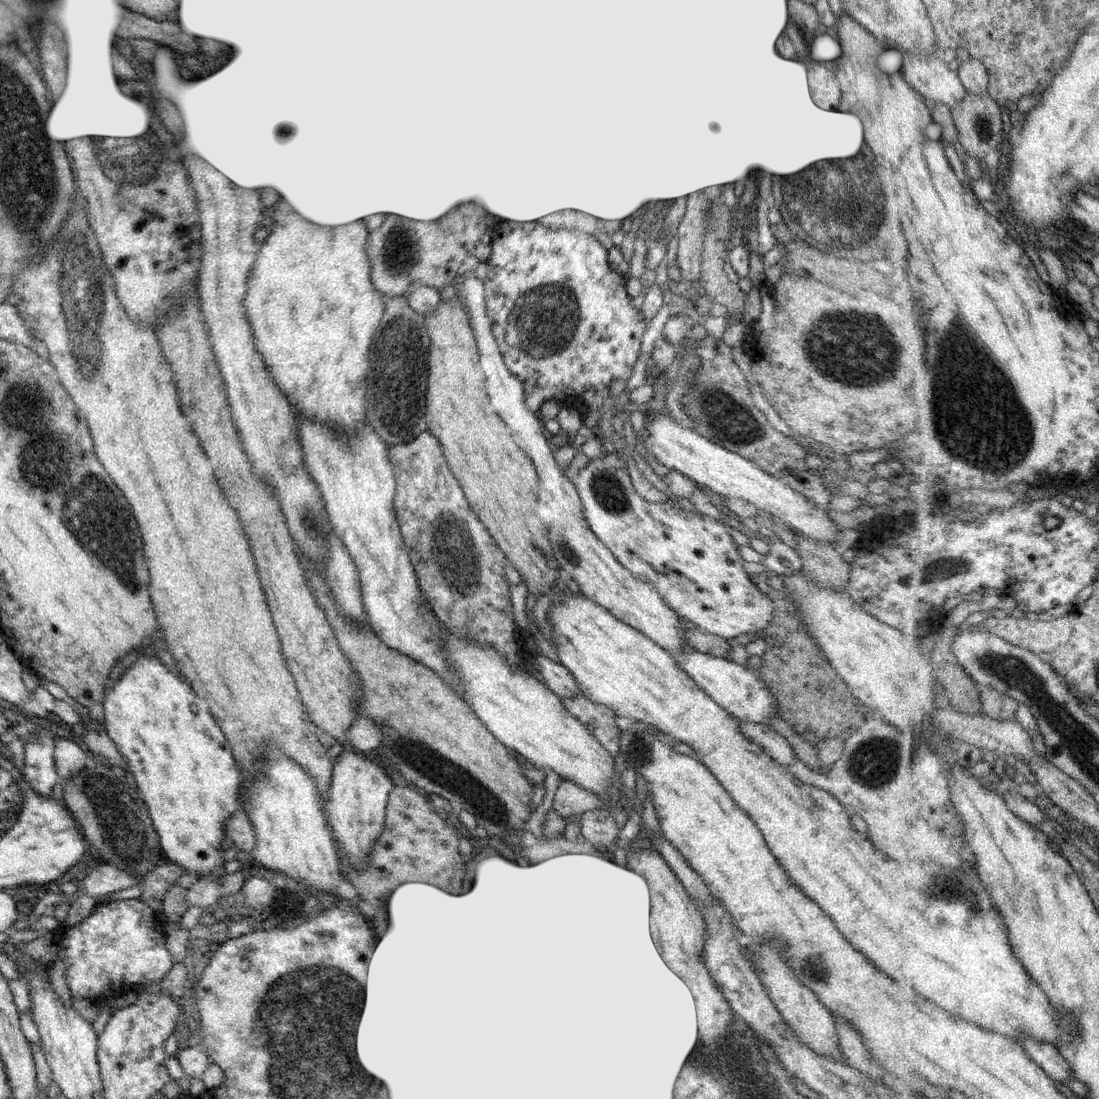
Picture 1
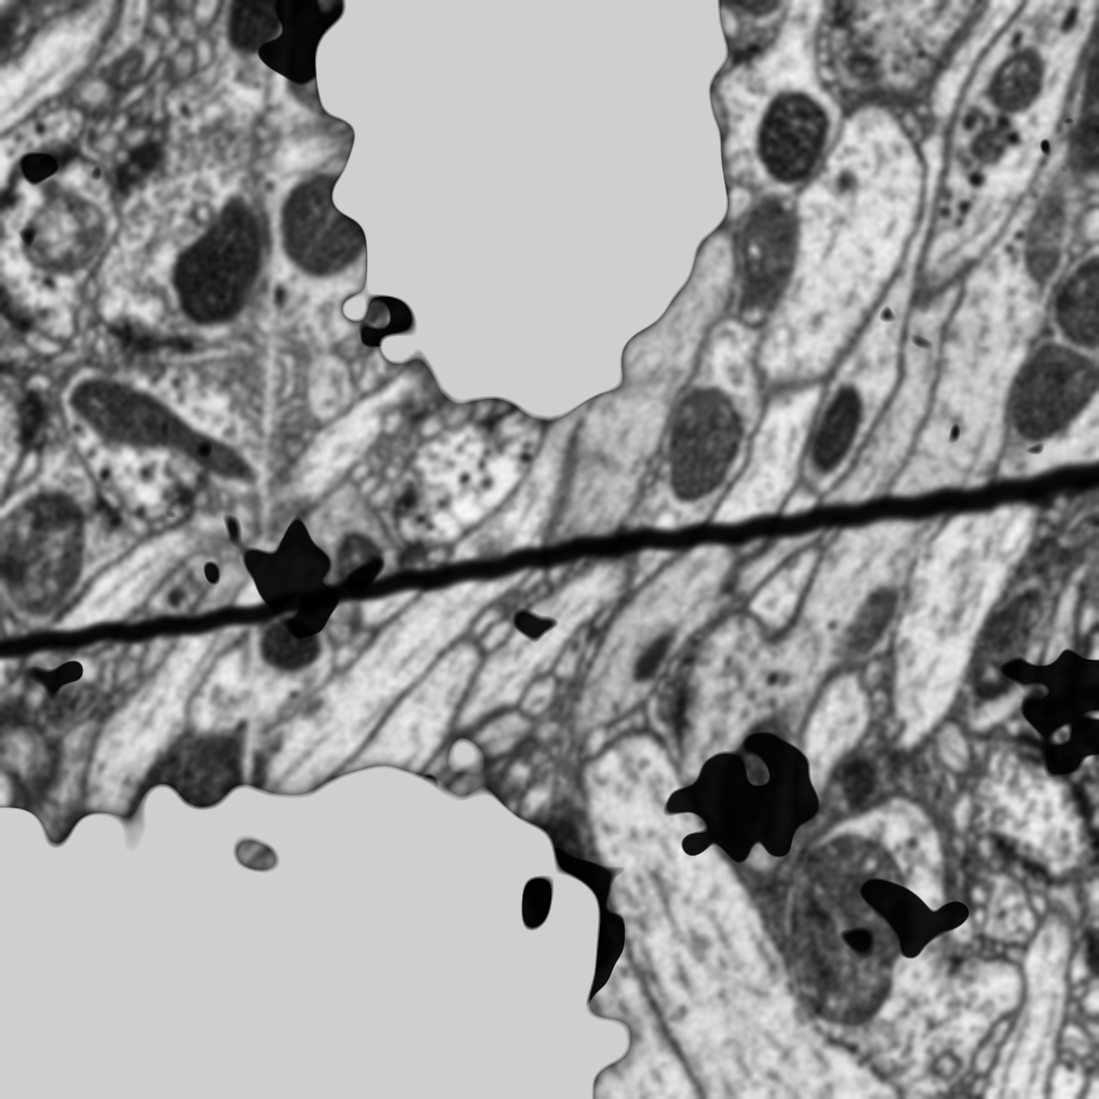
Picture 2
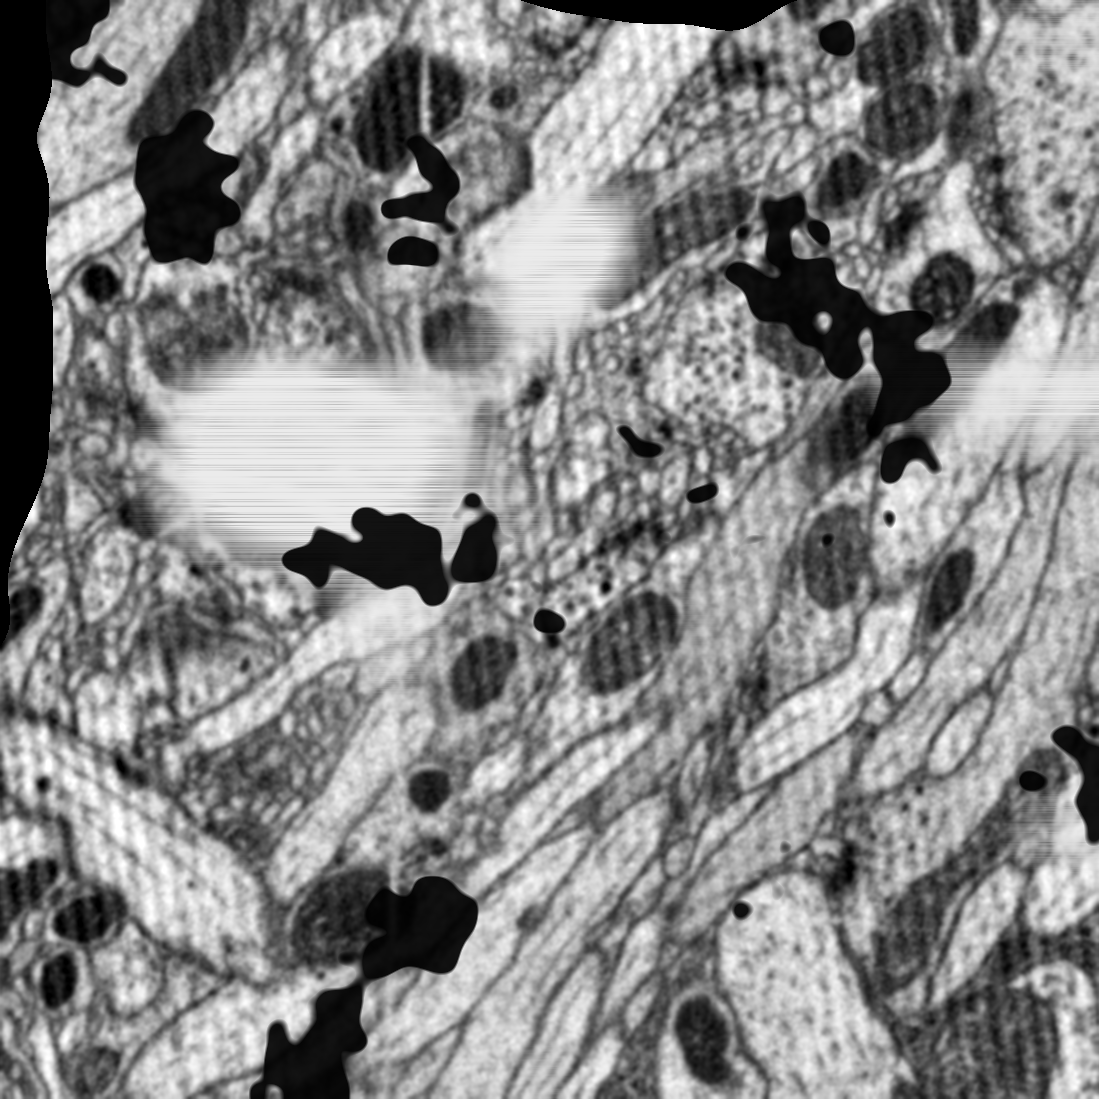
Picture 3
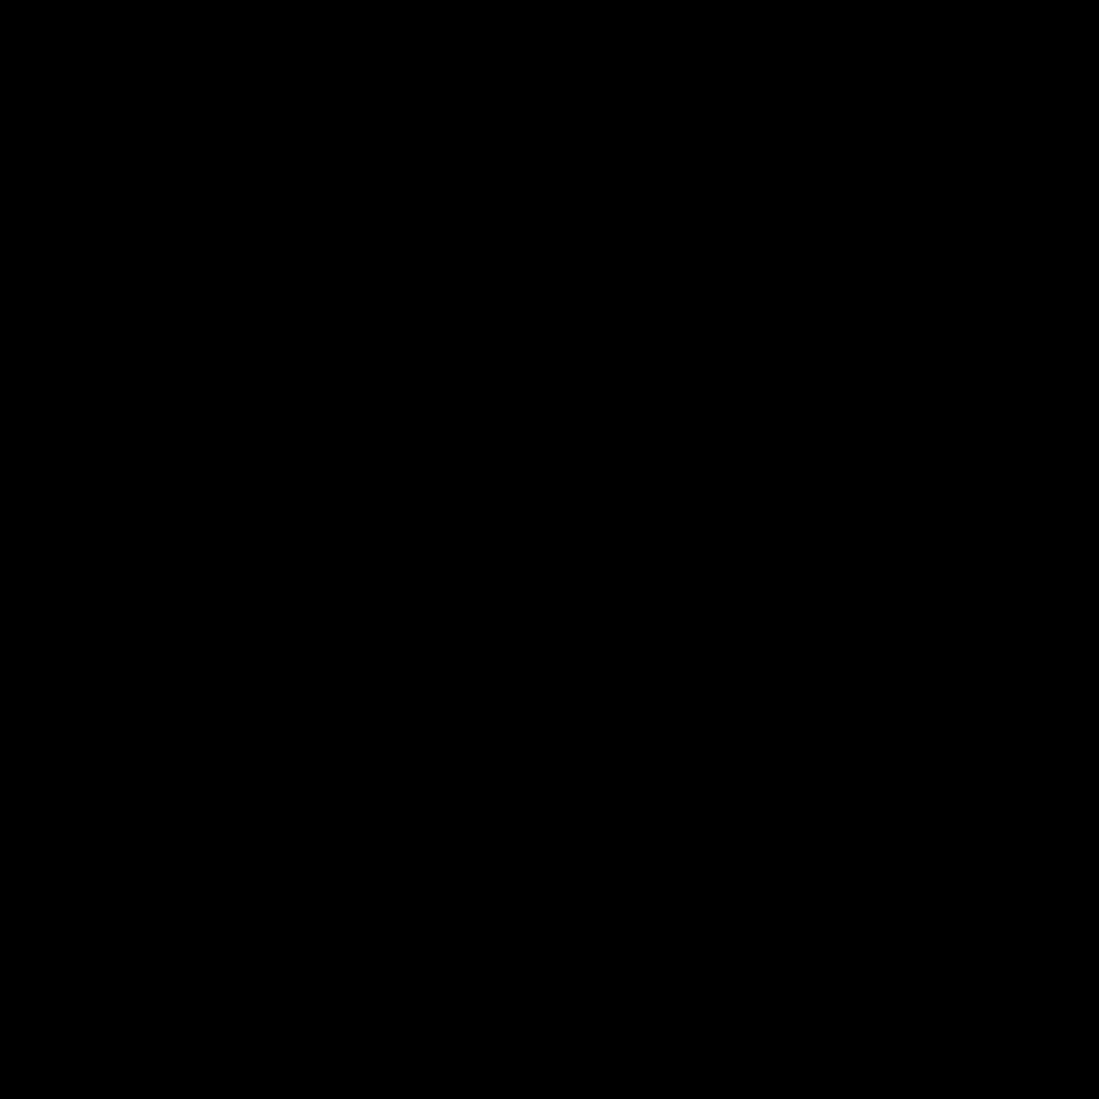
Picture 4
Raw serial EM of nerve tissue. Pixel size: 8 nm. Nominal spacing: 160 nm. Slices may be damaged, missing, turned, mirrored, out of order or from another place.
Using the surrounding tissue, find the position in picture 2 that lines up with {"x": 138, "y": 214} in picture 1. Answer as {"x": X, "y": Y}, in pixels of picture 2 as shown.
{"x": 1025, "y": 98}

